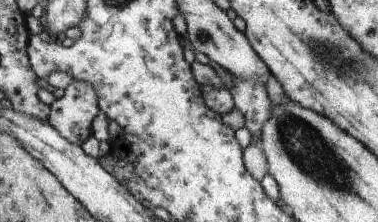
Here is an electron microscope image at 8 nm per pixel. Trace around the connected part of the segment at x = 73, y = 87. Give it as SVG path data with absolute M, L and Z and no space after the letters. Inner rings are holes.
M73 80L64 95L49 106L48 122L61 137L80 146L91 137L92 121L100 113L92 85Z

